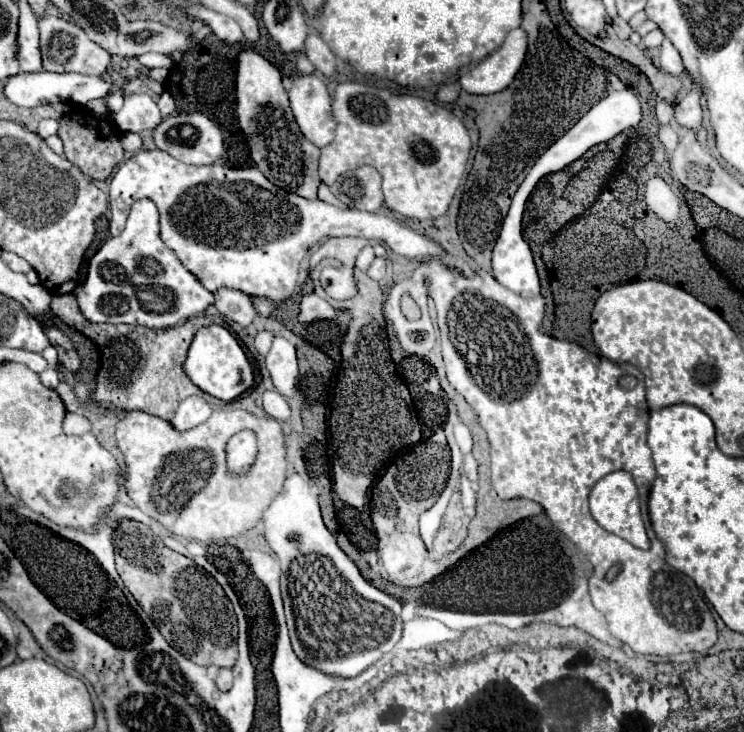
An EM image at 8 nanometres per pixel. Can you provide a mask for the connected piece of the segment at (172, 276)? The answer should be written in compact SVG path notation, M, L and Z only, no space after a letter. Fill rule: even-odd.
M137 200L131 208L127 228L117 238L107 238L101 250L89 260L87 280L75 288L75 298L81 312L91 322L111 322L111 324L139 324L145 328L167 328L205 312L213 302L213 294L207 292L195 276L177 260L173 250L169 250L159 238L159 212L151 200Z

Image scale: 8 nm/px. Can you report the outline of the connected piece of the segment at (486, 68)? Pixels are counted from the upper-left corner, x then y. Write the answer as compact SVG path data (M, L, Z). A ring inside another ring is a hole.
M517 28L511 30L499 50L489 54L485 60L467 70L459 84L469 94L495 94L507 88L519 72L527 52L527 34Z

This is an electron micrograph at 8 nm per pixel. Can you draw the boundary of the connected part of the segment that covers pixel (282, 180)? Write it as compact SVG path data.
M245 50L237 58L237 118L247 136L251 158L267 180L285 192L315 200L321 184L317 174L319 148L301 134L289 108L287 92L281 86L279 70L253 50Z

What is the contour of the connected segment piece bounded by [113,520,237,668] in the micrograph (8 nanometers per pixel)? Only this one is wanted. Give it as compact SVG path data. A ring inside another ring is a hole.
M123 520L121 526L113 534L113 542L115 542L115 562L117 562L119 576L123 578L125 586L129 588L133 598L139 602L139 606L159 626L165 640L175 650L179 650L183 656L187 656L199 666L219 666L219 668L235 666L237 662L237 616L225 590L219 586L219 582L205 568L197 566L193 560L167 548L161 542L161 538L157 538L151 532L151 528L147 528L145 524Z

